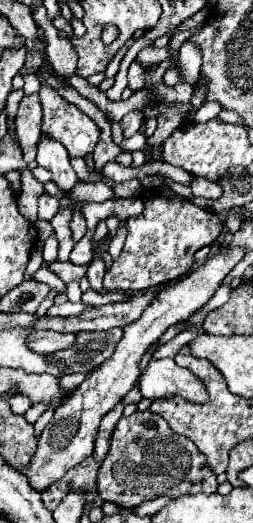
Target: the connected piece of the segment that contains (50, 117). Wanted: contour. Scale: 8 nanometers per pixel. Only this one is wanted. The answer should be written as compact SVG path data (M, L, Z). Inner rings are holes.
M41 87L39 97L43 105L41 133L61 141L71 157L89 155L99 139L99 127L55 89Z

